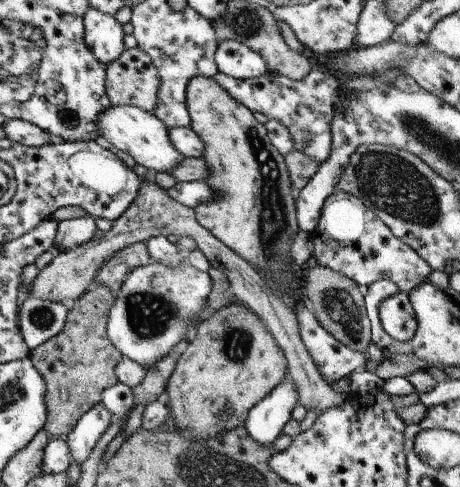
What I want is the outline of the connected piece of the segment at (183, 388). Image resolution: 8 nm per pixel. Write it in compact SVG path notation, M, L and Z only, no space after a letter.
M234 300L196 326L196 334L182 349L166 382L163 401L185 437L204 439L243 426L249 409L288 372L284 352L266 326Z

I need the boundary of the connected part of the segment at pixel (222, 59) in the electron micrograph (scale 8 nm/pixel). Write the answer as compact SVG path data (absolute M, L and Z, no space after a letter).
M233 39L218 42L214 63L219 72L237 80L263 76L269 72L260 54Z

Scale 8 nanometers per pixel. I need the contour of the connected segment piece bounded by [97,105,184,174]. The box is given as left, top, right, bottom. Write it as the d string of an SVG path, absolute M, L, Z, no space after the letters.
M111 105L98 116L98 136L102 136L111 147L128 154L137 165L144 166L150 173L170 173L181 164L184 156L172 147L168 128L149 111L129 105Z

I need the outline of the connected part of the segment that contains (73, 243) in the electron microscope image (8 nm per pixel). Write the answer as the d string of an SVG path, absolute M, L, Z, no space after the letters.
M87 214L76 219L65 219L58 222L54 242L54 253L68 251L93 239L95 232L94 217Z

